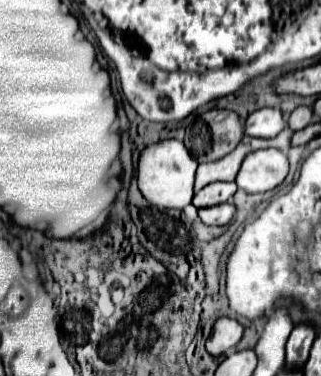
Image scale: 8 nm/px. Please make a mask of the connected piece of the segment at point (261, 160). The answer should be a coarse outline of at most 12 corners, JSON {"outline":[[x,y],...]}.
{"outline":[[276,148],[248,154],[236,176],[248,194],[274,190],[288,176]]}

